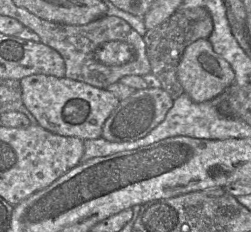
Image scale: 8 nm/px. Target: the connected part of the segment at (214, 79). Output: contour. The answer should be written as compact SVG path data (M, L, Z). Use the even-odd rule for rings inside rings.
M208 39L188 45L177 67L177 78L185 93L197 103L210 101L234 83L230 64L214 52Z

